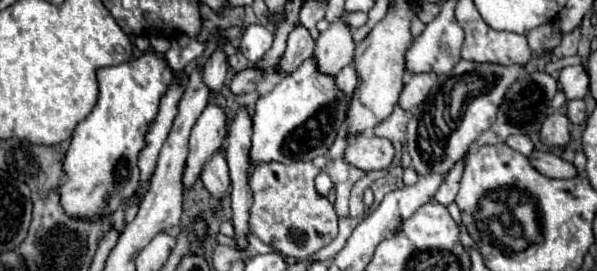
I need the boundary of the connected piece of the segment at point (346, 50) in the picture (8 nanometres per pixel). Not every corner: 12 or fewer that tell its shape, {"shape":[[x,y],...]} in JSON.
{"shape":[[340,18],[324,30],[314,56],[336,76],[354,62],[352,28]]}

